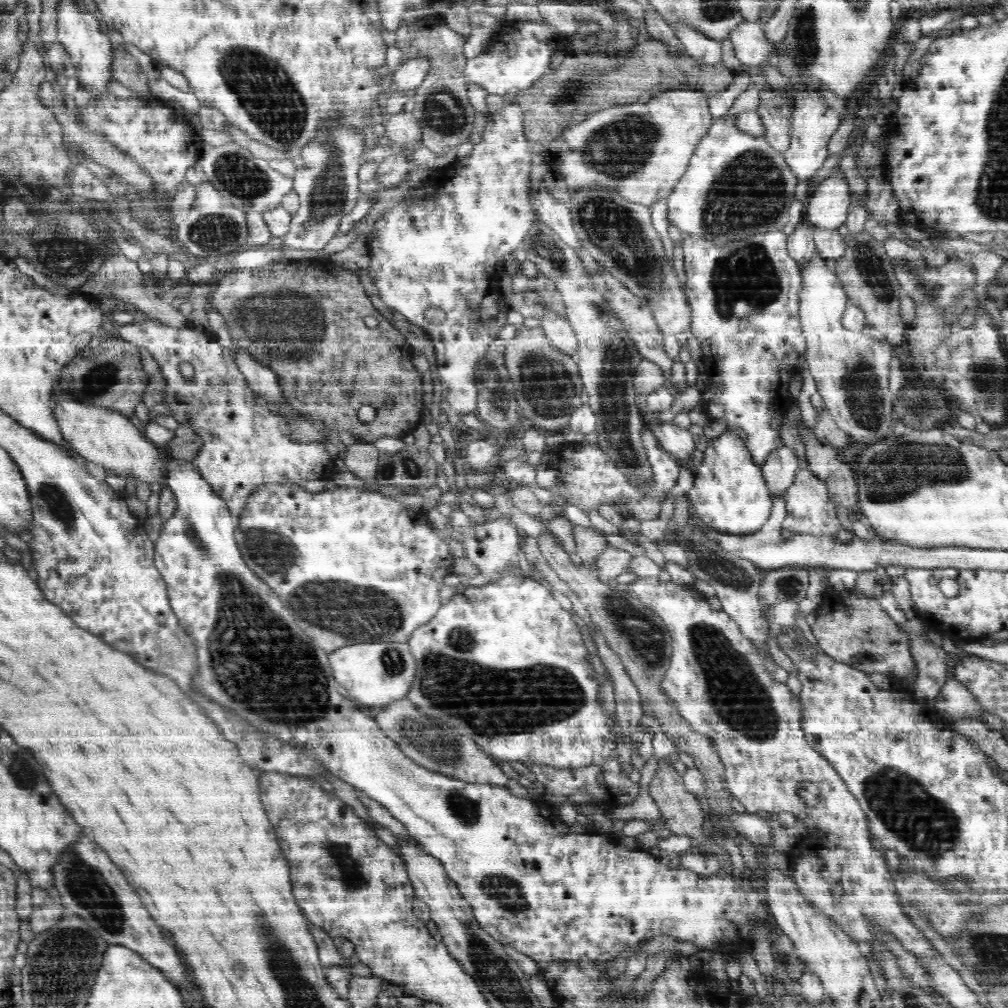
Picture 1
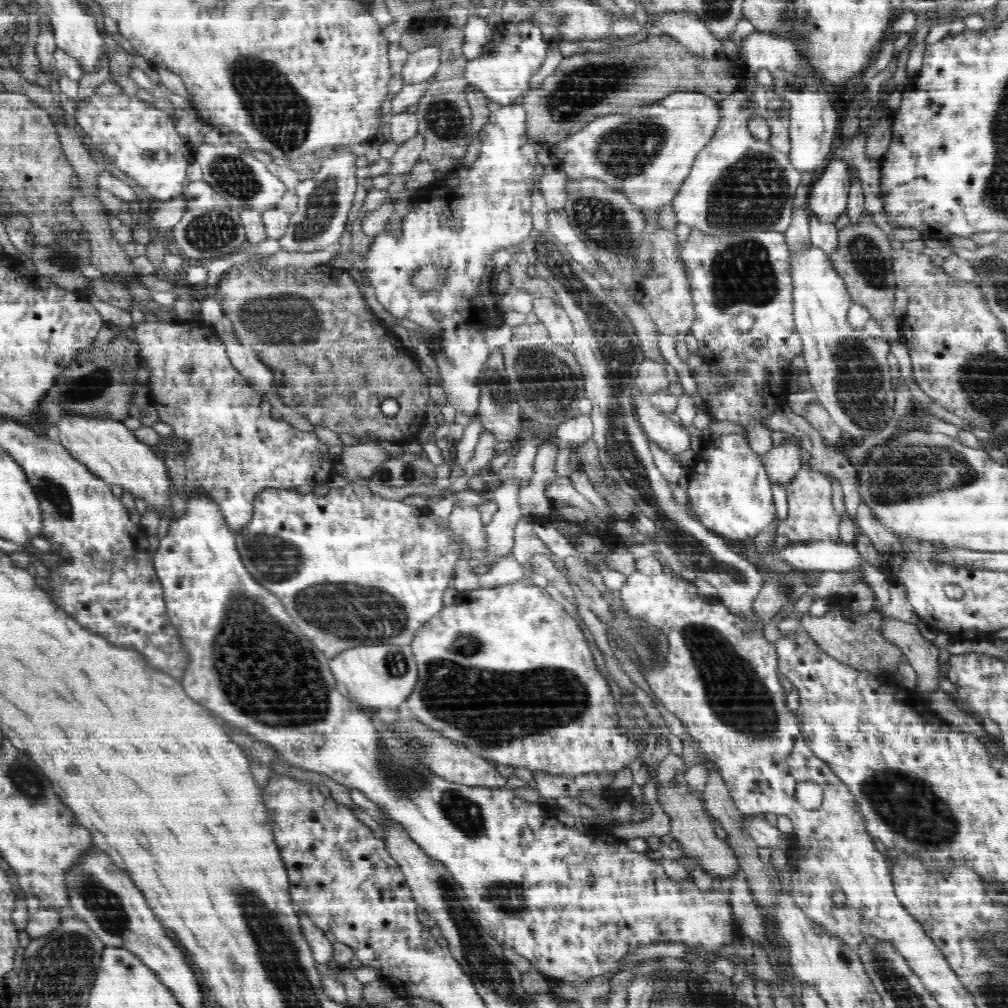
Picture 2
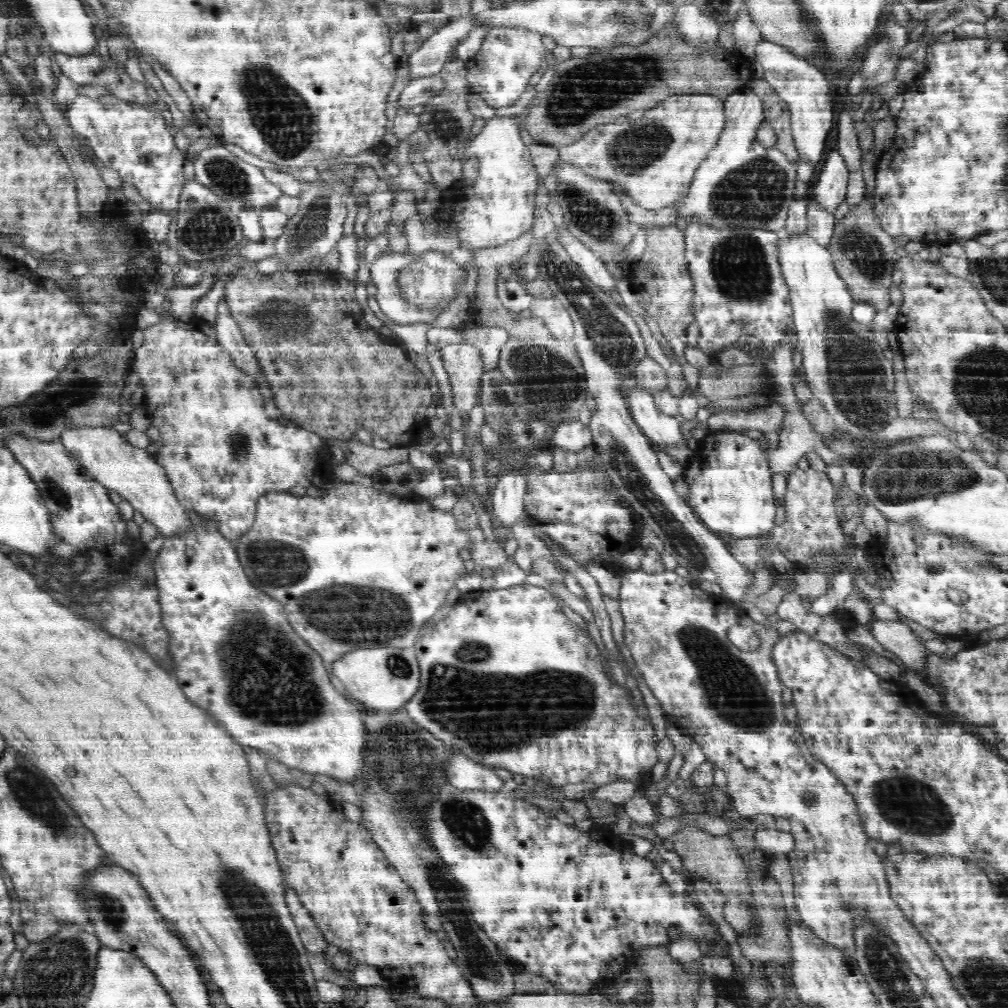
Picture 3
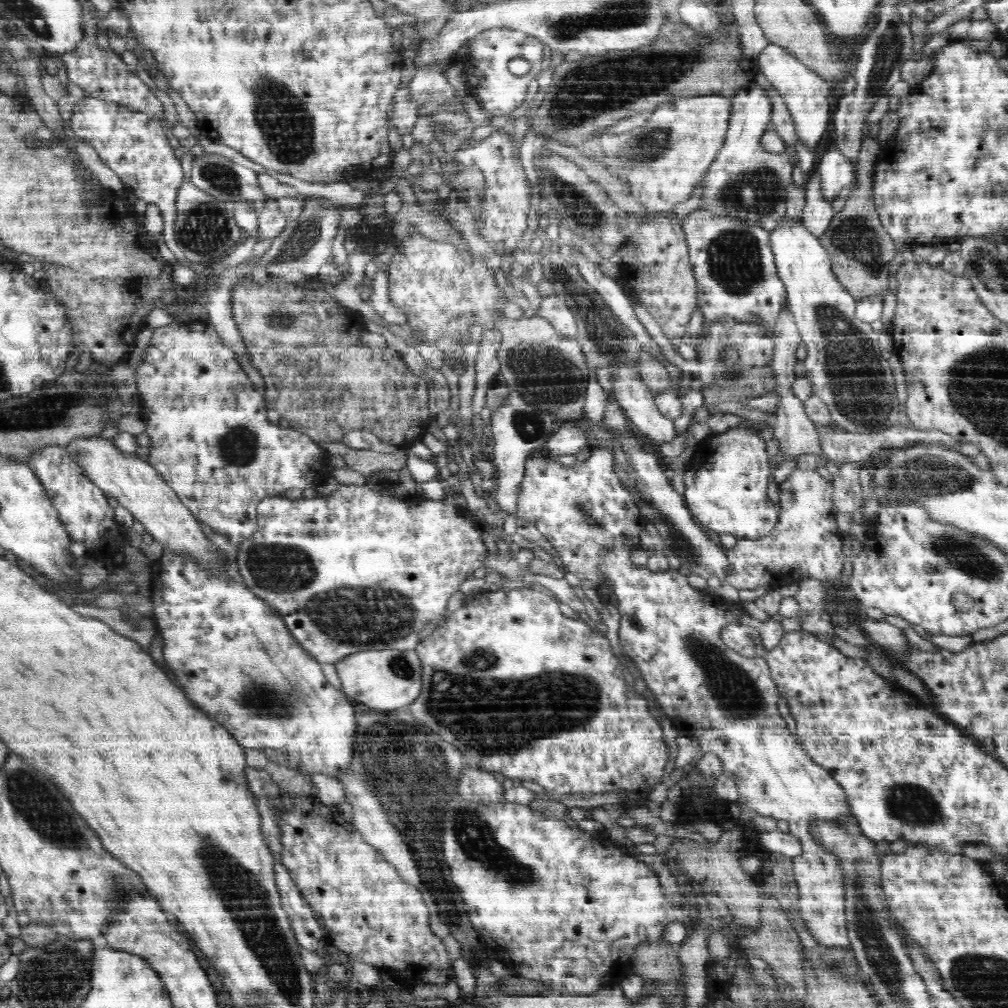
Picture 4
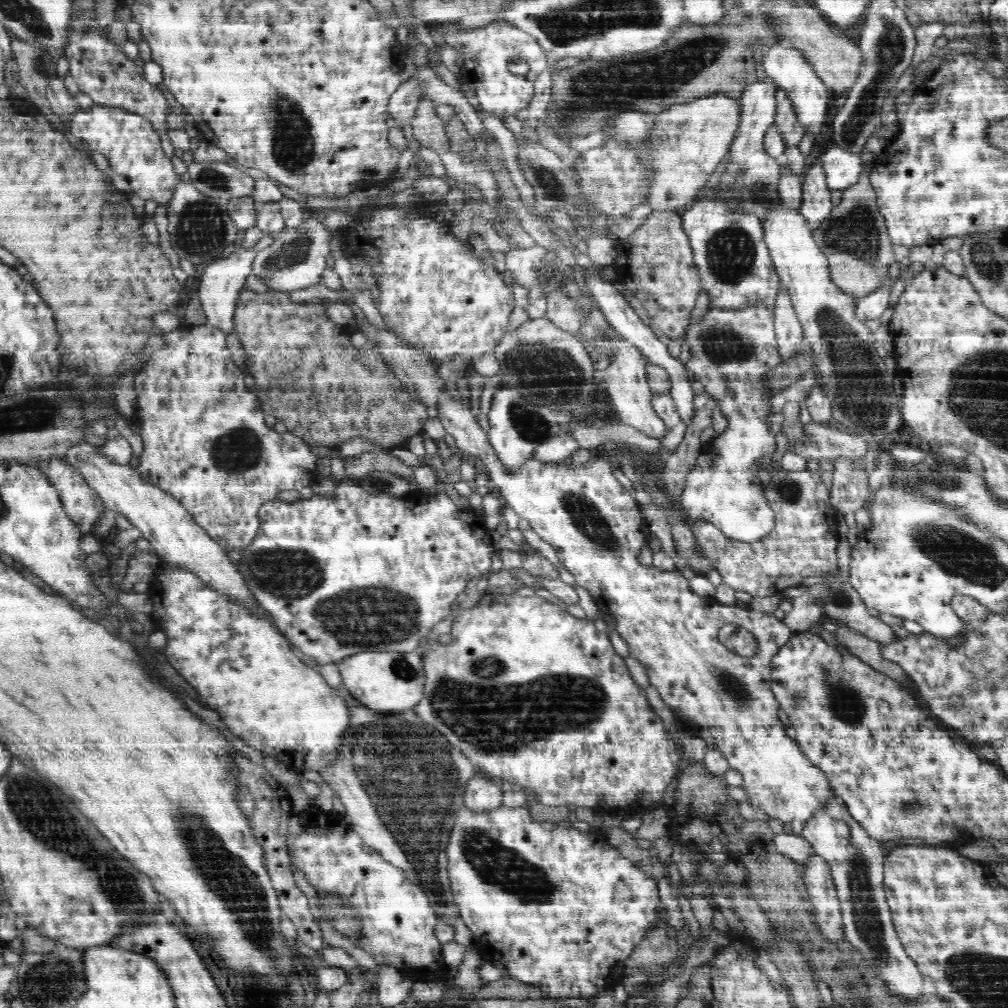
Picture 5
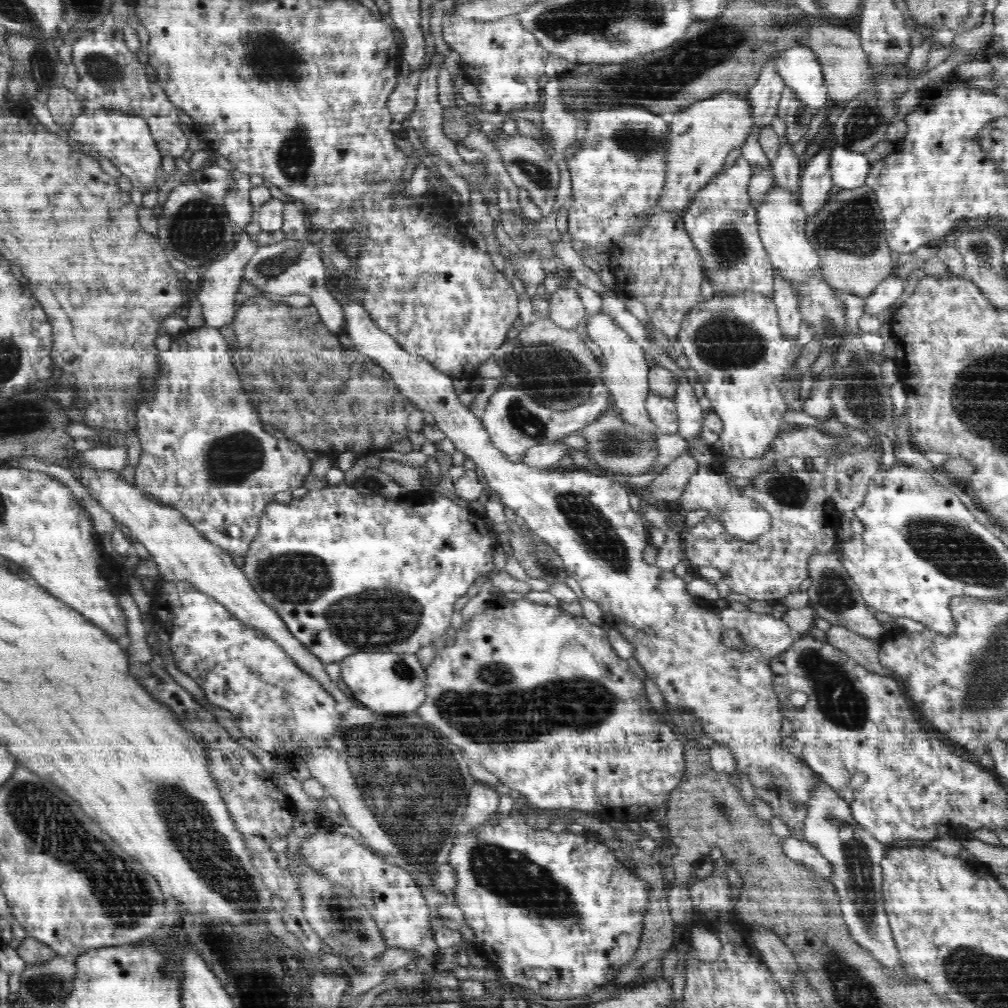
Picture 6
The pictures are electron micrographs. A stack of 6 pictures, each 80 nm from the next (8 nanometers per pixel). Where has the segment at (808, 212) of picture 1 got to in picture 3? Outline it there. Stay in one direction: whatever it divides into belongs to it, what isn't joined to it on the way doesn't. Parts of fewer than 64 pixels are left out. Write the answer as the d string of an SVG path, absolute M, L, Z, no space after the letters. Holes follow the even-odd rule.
M834 150L823 162L818 179L809 193L826 211L834 213L846 198L848 182L849 170L845 160L837 150Z

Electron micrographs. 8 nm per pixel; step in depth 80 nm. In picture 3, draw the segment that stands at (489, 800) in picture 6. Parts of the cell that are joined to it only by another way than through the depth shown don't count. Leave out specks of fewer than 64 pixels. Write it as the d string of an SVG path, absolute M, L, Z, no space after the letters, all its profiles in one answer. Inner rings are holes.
M453 752L451 758L444 764L446 779L450 785L458 790L482 790L484 792L498 792L504 789L494 768L484 766L474 760L464 757L464 754Z

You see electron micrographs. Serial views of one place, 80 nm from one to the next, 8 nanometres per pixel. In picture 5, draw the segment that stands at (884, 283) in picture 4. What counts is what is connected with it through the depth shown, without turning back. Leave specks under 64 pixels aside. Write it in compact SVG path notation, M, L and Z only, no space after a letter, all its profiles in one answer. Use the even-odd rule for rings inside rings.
M860 154L864 172L858 182L843 190L840 203L833 206L830 214L815 229L811 229L813 239L827 256L828 270L832 283L854 298L866 296L884 286L889 281L888 270L895 261L893 248L884 217L877 205L875 188L870 184L868 175L876 164L876 156Z

